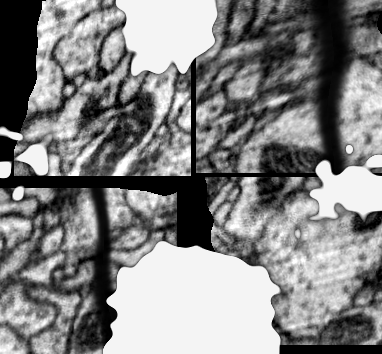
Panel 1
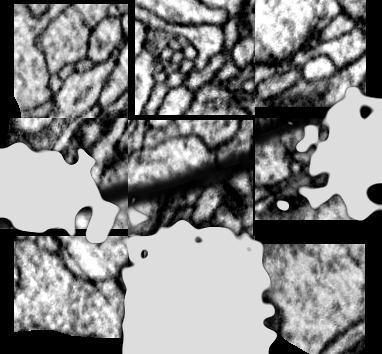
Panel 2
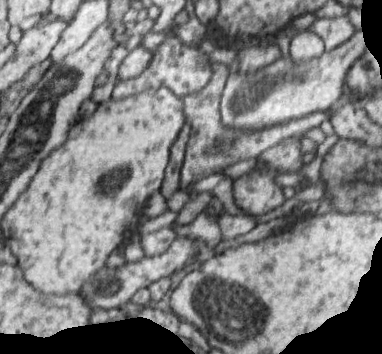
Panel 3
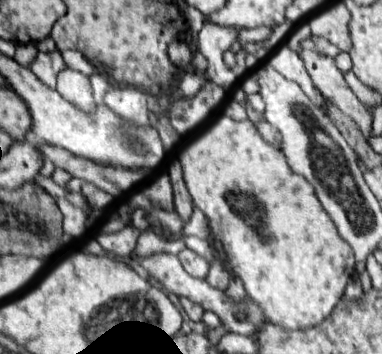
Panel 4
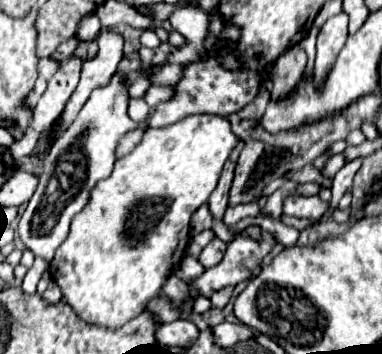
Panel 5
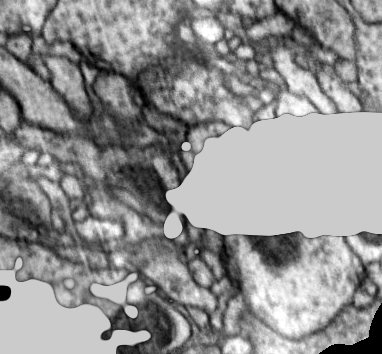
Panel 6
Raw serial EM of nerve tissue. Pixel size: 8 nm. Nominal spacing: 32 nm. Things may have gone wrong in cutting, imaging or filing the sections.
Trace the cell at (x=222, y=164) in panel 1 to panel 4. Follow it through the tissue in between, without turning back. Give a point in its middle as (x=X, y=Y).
(x=193, y=312)

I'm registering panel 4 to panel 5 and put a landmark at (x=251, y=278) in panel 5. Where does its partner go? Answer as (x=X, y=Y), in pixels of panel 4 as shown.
(x=159, y=288)

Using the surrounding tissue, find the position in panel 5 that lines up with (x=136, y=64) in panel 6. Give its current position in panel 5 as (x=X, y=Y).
(x=267, y=49)

